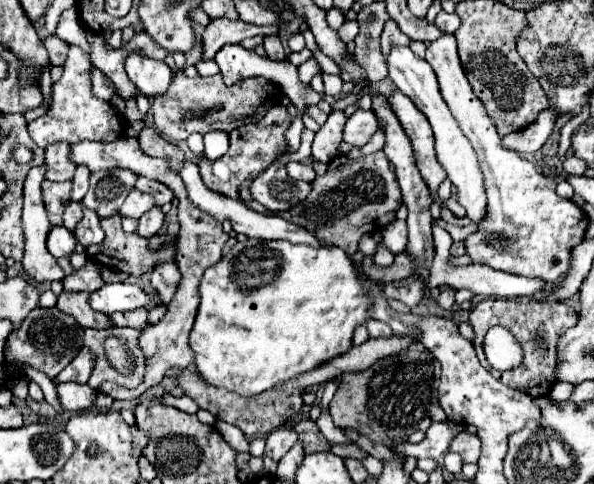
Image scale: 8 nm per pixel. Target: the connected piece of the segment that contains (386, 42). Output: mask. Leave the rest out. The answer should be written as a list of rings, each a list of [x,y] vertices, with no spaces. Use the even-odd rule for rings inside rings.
[[[388,20],[384,30],[382,30],[382,36],[380,36],[380,42],[382,42],[382,52],[386,54],[386,50],[390,50],[390,46],[394,44],[400,44],[400,46],[408,46],[410,44],[410,38],[406,38],[406,34],[402,34],[398,30],[398,24],[396,20]]]

